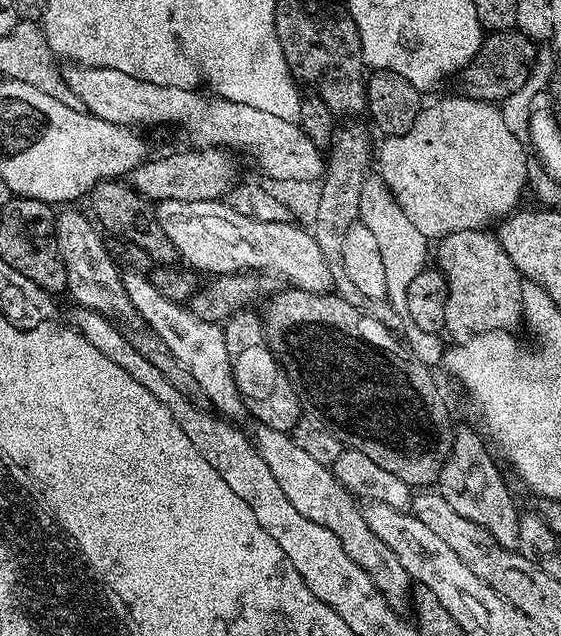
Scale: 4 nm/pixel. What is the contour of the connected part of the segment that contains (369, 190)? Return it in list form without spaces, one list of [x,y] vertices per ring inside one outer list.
[[[369,174],[364,179],[359,219],[378,238],[378,250],[382,250],[382,262],[386,270],[388,287],[386,304],[389,304],[398,314],[403,313],[406,290],[410,290],[410,282],[414,282],[414,278],[418,278],[422,270],[422,263],[420,264],[422,237],[417,227],[406,220],[406,215],[399,209],[394,194],[387,188],[386,182],[379,174]]]

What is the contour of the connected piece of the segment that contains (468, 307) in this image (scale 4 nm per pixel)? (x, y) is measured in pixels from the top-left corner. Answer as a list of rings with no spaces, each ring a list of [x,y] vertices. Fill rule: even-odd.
[[[458,230],[441,239],[438,246],[435,263],[448,282],[444,332],[452,335],[453,341],[463,341],[486,331],[521,327],[524,319],[522,274],[491,231]]]

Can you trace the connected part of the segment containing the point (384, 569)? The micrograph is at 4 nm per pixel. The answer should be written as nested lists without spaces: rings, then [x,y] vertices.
[[[260,426],[255,429],[254,443],[262,462],[270,466],[270,474],[274,474],[278,486],[282,489],[282,494],[286,494],[286,499],[298,509],[298,514],[310,518],[310,522],[318,522],[318,526],[326,526],[326,530],[332,531],[334,536],[342,542],[342,547],[346,549],[346,554],[370,574],[370,580],[378,590],[390,602],[390,606],[400,610],[409,603],[410,593],[414,587],[414,581],[406,574],[402,567],[402,562],[398,562],[394,550],[366,526],[366,518],[361,505],[351,492],[347,492],[344,487],[336,481],[336,475],[332,473],[329,465],[318,462],[311,454],[306,454],[306,450],[298,447],[298,442],[294,442],[291,435],[278,430]]]

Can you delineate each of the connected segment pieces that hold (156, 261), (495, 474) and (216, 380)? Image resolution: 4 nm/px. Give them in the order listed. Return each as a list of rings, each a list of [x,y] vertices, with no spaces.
[[[120,178],[103,180],[92,187],[91,200],[93,212],[91,215],[95,223],[108,236],[119,236],[135,242],[141,250],[146,250],[146,254],[150,254],[153,265],[172,266],[177,263],[176,247],[174,242],[170,242],[170,238],[166,238],[166,230],[162,230],[162,222],[158,222],[156,204],[135,192],[131,184]]]
[[[472,428],[455,429],[452,453],[448,455],[448,461],[440,471],[438,490],[442,498],[446,498],[446,502],[454,506],[454,510],[458,510],[458,514],[470,518],[470,522],[478,522],[478,526],[485,528],[502,547],[515,549],[518,545],[518,526],[522,512],[521,509],[516,509],[516,500],[496,465],[497,457],[488,453],[489,445],[485,437],[480,432],[479,434]]]
[[[125,271],[122,276],[126,298],[130,302],[132,312],[140,315],[143,323],[151,332],[156,332],[166,346],[170,346],[170,354],[194,374],[198,386],[202,386],[202,394],[210,398],[212,408],[221,417],[236,418],[244,416],[246,409],[244,399],[240,397],[238,386],[234,382],[234,370],[230,366],[230,354],[226,354],[226,334],[220,324],[206,322],[198,318],[184,304],[170,302],[170,298],[162,298],[158,290],[154,290],[151,279],[142,272]]]

